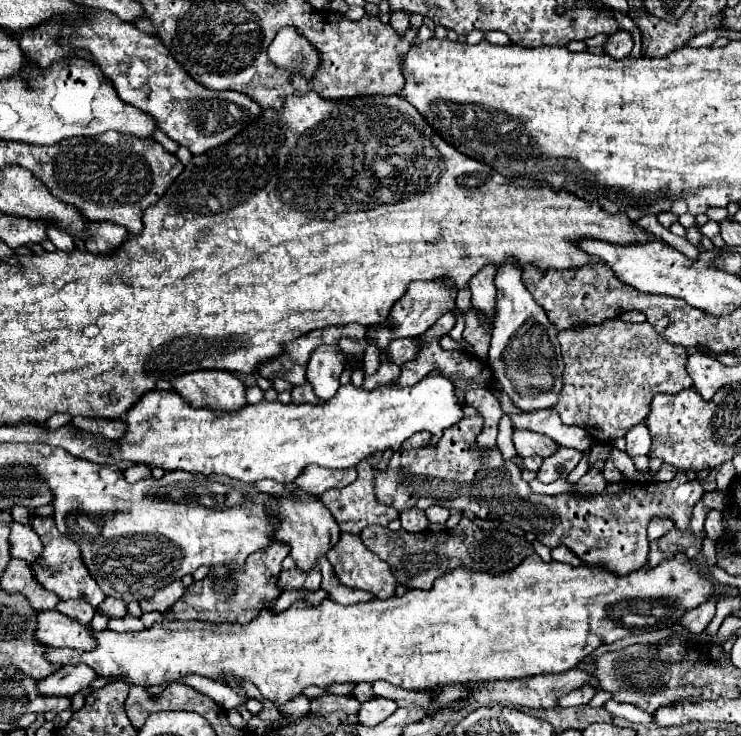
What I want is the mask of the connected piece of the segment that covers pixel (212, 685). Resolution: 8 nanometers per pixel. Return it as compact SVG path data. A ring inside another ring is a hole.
M188 674L186 678L182 678L182 684L186 684L186 686L192 686L192 688L196 688L198 692L202 692L202 694L206 694L206 696L210 696L210 698L214 698L222 708L234 708L234 706L240 706L240 704L244 704L246 700L238 694L238 692L234 692L232 688L228 688L228 686L224 686L224 684L220 684L220 682L214 682L214 680L210 680L210 678L204 678L204 676L198 676L198 674Z

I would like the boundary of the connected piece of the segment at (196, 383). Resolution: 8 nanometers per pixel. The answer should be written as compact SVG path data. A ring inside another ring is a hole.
M196 370L172 380L172 388L190 404L214 410L240 410L246 406L246 386L224 370Z

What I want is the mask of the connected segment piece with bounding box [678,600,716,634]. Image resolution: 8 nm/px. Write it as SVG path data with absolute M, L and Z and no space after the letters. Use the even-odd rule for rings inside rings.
M708 600L704 604L700 604L696 610L686 612L678 624L684 626L686 630L690 630L692 634L702 634L706 630L706 626L712 622L714 610L716 610L716 600Z

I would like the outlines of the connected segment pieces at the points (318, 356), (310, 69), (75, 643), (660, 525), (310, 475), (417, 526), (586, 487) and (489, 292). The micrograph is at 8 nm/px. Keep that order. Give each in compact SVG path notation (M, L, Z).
M318 346L308 360L306 378L314 386L314 392L320 400L328 400L336 394L340 374L346 366L346 356L336 346Z
M284 28L278 32L274 42L270 44L268 54L274 64L300 70L306 78L312 78L316 66L320 64L316 48L310 46L306 38L300 38L292 28Z
M56 610L38 612L38 630L36 636L42 644L52 648L72 648L90 652L96 646L94 630L80 624L74 618L68 618Z
M664 516L652 518L650 524L648 524L648 540L662 538L662 534L666 534L672 526L674 526L674 522L670 518L664 518Z
M308 466L308 470L304 470L304 474L300 474L300 478L296 478L296 486L320 496L326 490L344 488L354 480L356 480L354 468L328 470L328 468L322 468L322 466Z
M416 508L400 512L400 522L406 532L422 532L428 528L428 518L424 516L422 510L416 510Z
M590 468L578 482L576 482L576 490L578 494L600 494L604 488L606 488L606 480L602 476L600 470L596 468Z
M486 264L470 282L468 288L472 292L472 306L480 310L480 314L488 316L492 320L492 310L494 310L494 300L496 300L496 288L494 288L494 274L496 266Z

